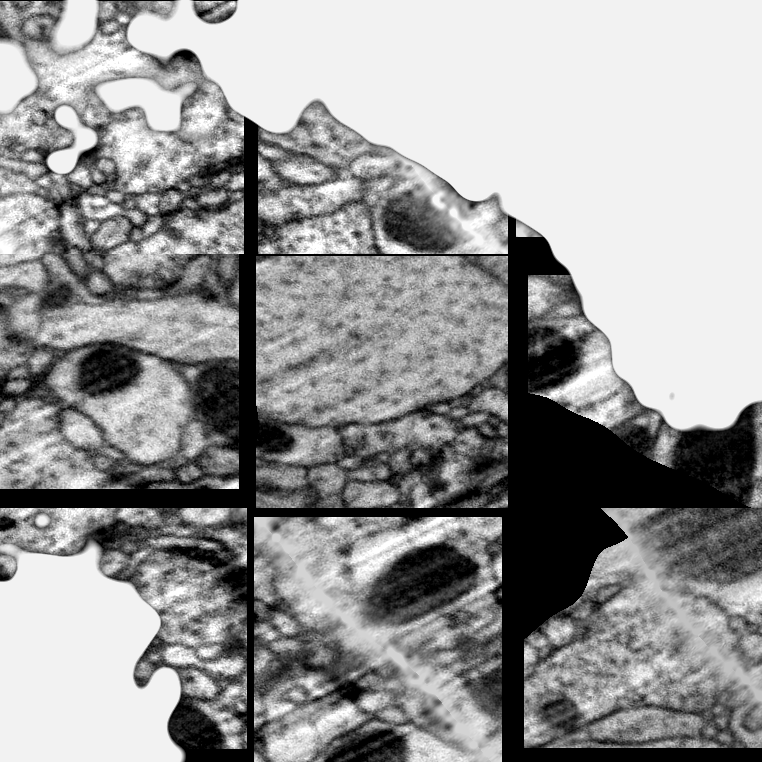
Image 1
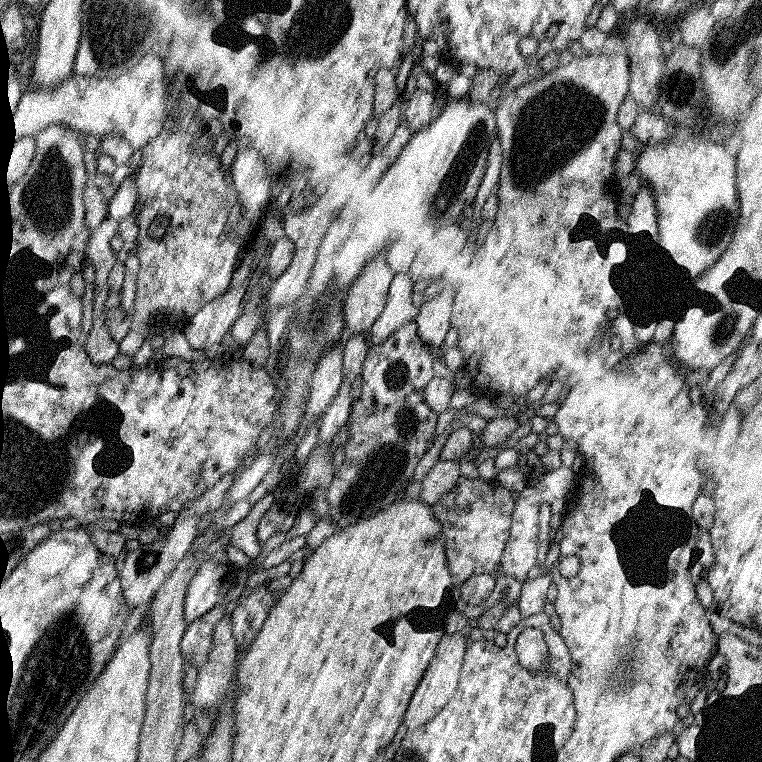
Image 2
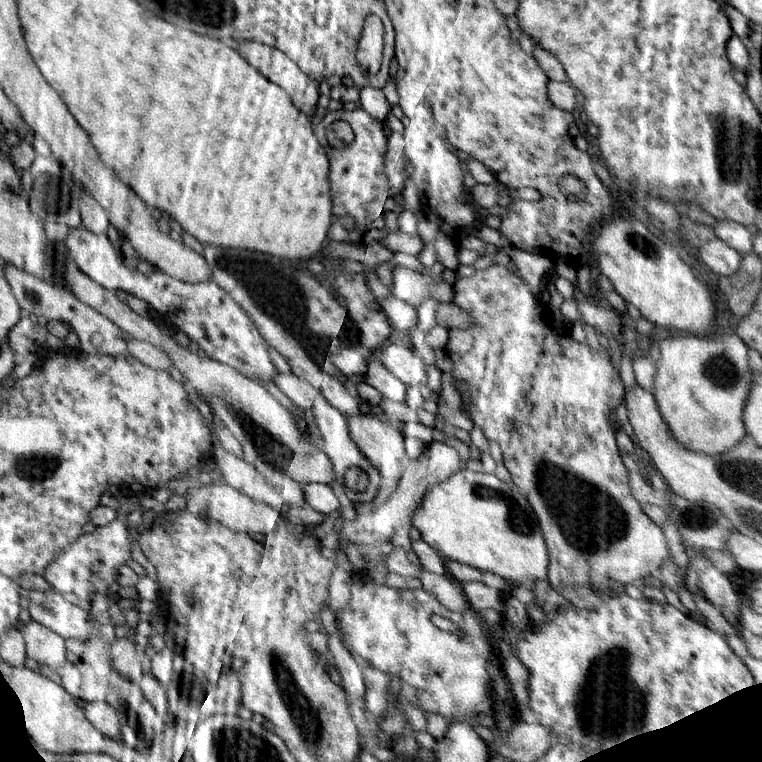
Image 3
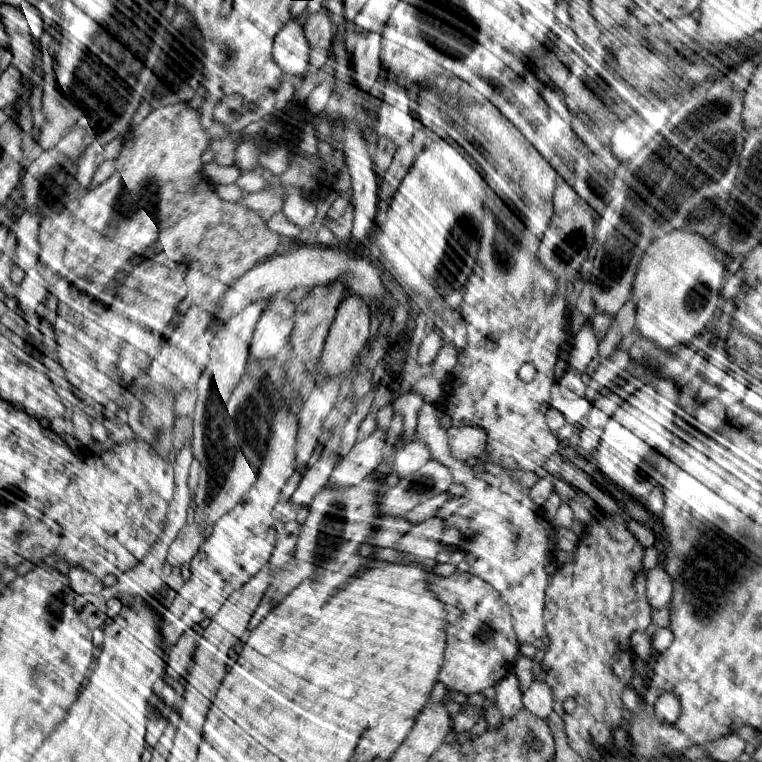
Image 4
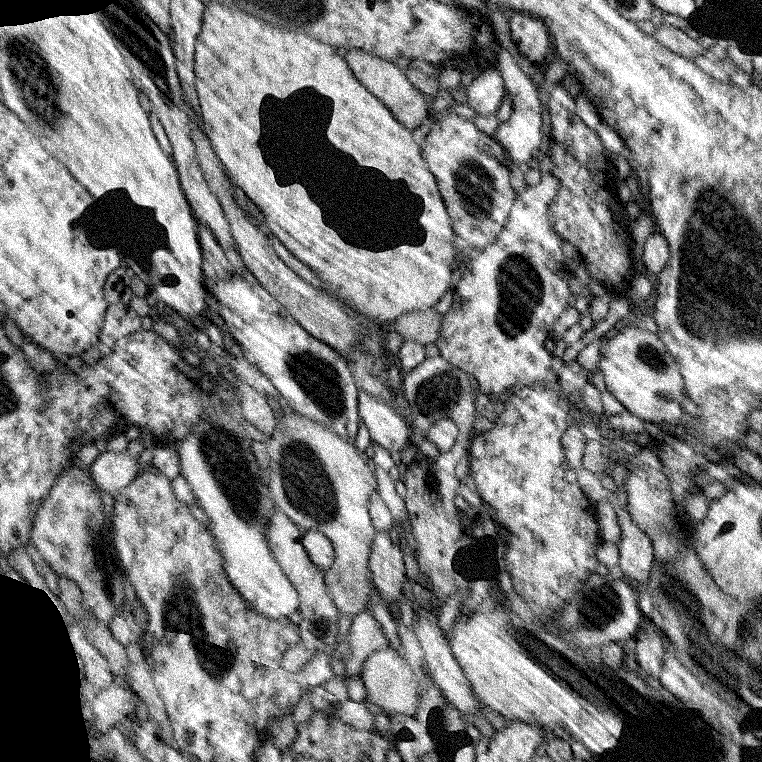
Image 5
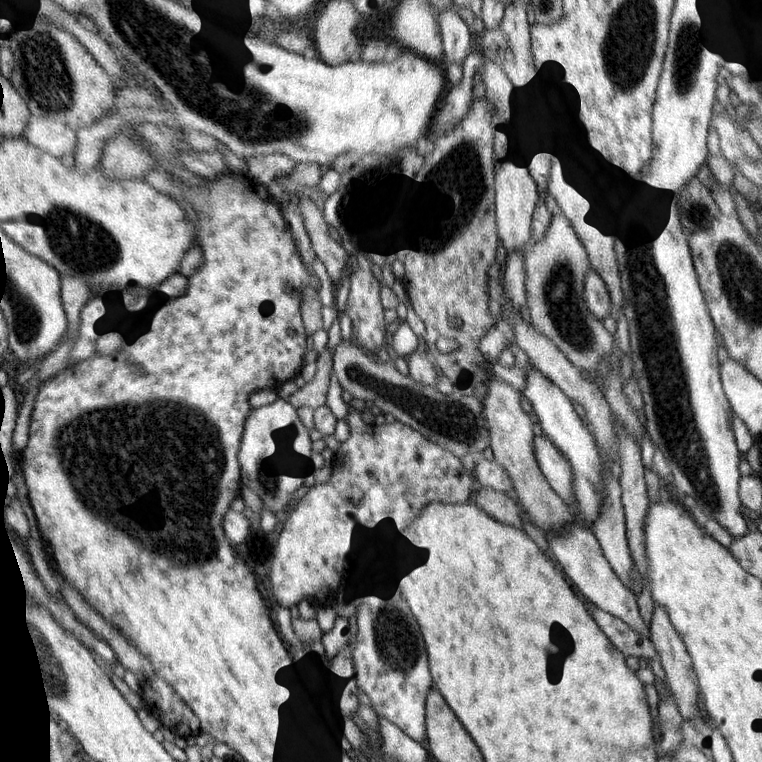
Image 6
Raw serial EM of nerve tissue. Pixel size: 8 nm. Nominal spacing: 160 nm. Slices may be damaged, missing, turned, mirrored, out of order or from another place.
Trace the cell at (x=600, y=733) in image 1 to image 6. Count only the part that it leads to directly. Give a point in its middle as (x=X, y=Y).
(x=451, y=745)

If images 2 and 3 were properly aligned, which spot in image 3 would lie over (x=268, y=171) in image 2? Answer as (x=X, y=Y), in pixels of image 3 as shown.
(x=323, y=572)

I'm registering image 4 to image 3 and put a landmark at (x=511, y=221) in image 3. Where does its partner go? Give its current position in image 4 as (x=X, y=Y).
(x=554, y=500)

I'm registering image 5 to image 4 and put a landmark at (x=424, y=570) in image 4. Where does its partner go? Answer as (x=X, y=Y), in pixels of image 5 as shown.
(x=431, y=282)

